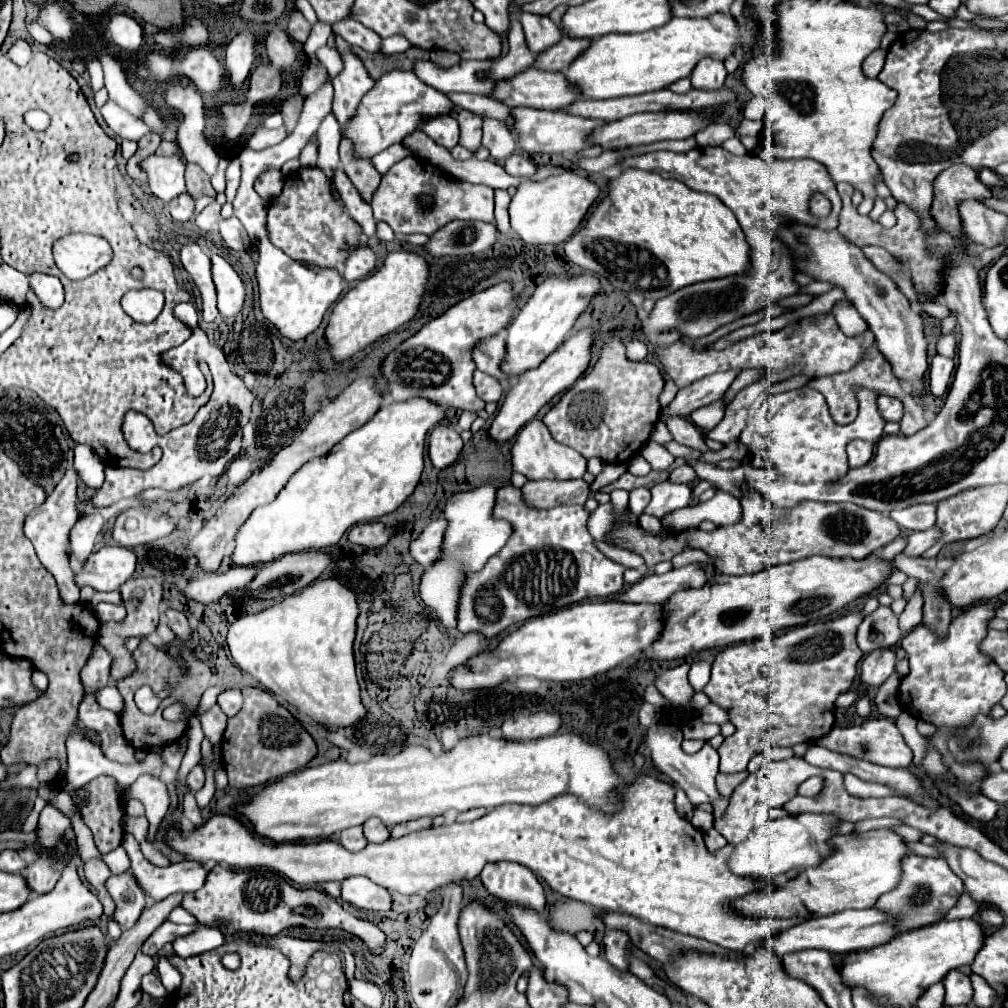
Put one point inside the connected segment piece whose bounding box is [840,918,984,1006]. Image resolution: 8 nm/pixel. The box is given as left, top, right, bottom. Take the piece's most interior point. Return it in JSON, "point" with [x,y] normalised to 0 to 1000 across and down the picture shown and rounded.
{"point":[889,965]}

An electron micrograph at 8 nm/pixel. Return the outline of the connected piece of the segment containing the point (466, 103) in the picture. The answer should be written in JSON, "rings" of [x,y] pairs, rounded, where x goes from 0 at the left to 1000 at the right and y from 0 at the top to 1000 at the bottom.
{"rings":[[[452,91],[444,93],[444,97],[450,103],[454,103],[456,107],[466,109],[474,115],[490,115],[490,117],[496,117],[502,123],[506,123],[506,127],[510,125],[510,117],[506,115],[506,107],[498,101],[492,101],[492,99],[486,99],[480,95],[466,95],[466,93],[452,93]]]}

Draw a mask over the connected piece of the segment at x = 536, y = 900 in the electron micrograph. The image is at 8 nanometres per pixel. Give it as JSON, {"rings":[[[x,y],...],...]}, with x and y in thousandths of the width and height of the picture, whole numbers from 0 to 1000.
{"rings":[[[490,855],[482,857],[480,863],[476,865],[476,875],[480,881],[498,891],[498,893],[510,893],[512,897],[518,897],[522,901],[540,903],[542,891],[540,891],[540,881],[528,867],[528,863],[520,861],[518,857],[512,855]]]}

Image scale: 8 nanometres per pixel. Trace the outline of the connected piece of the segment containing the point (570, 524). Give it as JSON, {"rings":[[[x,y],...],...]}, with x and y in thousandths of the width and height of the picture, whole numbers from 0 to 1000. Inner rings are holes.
{"rings":[[[508,480],[494,486],[494,500],[490,504],[492,514],[500,514],[510,520],[510,530],[506,532],[504,540],[484,556],[478,567],[466,569],[456,593],[454,603],[454,625],[458,629],[476,627],[484,635],[500,627],[504,621],[520,617],[530,611],[546,609],[558,605],[565,599],[571,599],[581,593],[603,593],[611,591],[619,583],[619,562],[601,554],[589,540],[589,534],[583,528],[583,514],[585,508],[579,502],[554,502],[546,506],[522,504],[518,500],[518,486],[510,484]]]}

